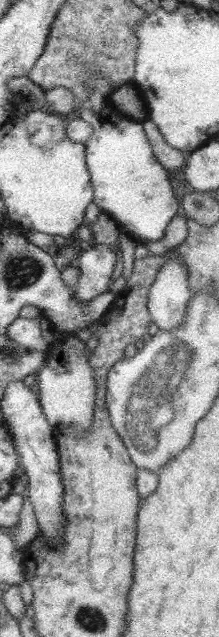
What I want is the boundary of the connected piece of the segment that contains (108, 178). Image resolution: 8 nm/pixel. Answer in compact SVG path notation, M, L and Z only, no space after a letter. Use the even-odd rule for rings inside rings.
M93 70L85 82L84 88L88 90L88 99L84 103L78 104L74 116L87 122L93 128L93 133L85 142L85 162L93 186L94 204L101 211L109 213L117 222L119 230L130 236L135 242L144 244L156 242L164 238L166 226L176 214L181 212L180 203L176 199L174 189L168 179L168 172L154 156L143 123L126 117L110 104L110 94L116 90L114 85L101 76L97 70Z

